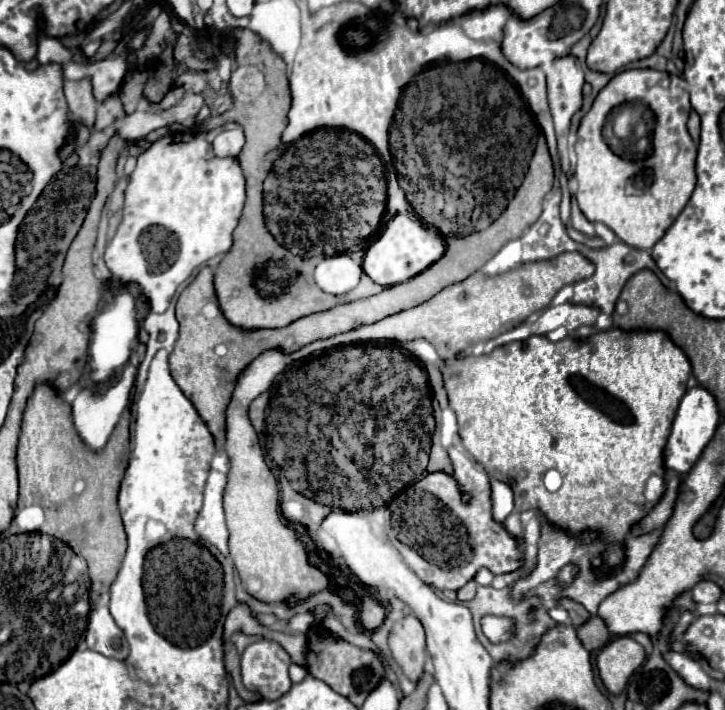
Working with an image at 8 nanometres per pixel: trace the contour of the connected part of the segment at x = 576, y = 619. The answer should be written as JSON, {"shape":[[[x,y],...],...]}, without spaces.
{"shape":[[[561,597],[561,599],[557,601],[557,605],[561,605],[563,609],[567,609],[567,611],[569,611],[569,615],[571,615],[571,619],[573,619],[573,623],[575,623],[575,625],[581,625],[581,623],[585,623],[585,621],[589,619],[587,609],[585,609],[581,603],[573,601],[573,599]]]}

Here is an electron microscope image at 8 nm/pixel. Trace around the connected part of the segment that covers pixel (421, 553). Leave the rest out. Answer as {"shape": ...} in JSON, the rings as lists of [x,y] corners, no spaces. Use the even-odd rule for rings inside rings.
{"shape":[[[455,447],[447,453],[453,473],[429,473],[425,479],[407,487],[401,495],[397,495],[397,499],[393,499],[389,505],[389,537],[421,581],[437,589],[457,591],[473,579],[481,567],[487,567],[495,575],[513,571],[521,563],[521,551],[505,527],[495,523],[491,517],[491,493],[485,491],[491,489],[489,475],[475,465],[469,453]],[[463,493],[469,495],[469,501],[463,501]]]}

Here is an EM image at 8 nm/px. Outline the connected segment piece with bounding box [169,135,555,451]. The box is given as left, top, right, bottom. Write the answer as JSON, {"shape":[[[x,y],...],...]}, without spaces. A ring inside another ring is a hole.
{"shape":[[[541,135],[537,141],[537,147],[535,147],[535,155],[531,159],[529,171],[523,179],[523,185],[517,189],[517,195],[513,197],[509,207],[501,213],[501,217],[489,225],[489,229],[471,233],[463,239],[447,237],[445,239],[447,249],[445,249],[443,257],[439,261],[435,261],[429,269],[425,269],[421,275],[415,275],[413,279],[409,279],[405,283],[391,285],[385,291],[381,291],[373,297],[367,297],[367,299],[343,303],[343,305],[337,305],[329,311],[301,317],[281,329],[251,329],[249,331],[249,329],[241,329],[241,327],[231,325],[225,319],[225,315],[219,307],[217,295],[215,295],[213,269],[203,267],[199,271],[199,275],[193,279],[193,283],[189,287],[185,287],[185,291],[179,295],[177,321],[179,321],[181,329],[179,329],[179,339],[175,341],[175,349],[169,355],[169,365],[171,365],[171,375],[177,381],[177,385],[185,391],[185,395],[189,395],[189,399],[193,399],[197,411],[207,421],[207,425],[215,437],[217,451],[221,451],[225,445],[225,411],[227,411],[235,381],[237,381],[239,373],[259,353],[263,353],[267,349],[281,349],[285,353],[293,353],[317,339],[327,339],[337,333],[357,329],[361,325],[371,325],[383,317],[395,315],[395,313],[411,309],[415,305],[421,305],[427,299],[431,299],[435,293],[439,293],[443,287],[467,279],[471,273],[479,271],[491,257],[495,257],[507,241],[521,237],[521,233],[541,217],[541,203],[543,203],[545,195],[551,191],[553,179],[555,179],[553,161],[551,161],[551,155],[547,149],[547,141]],[[217,345],[219,347],[225,345],[225,355],[217,355],[217,351],[215,351]]]}

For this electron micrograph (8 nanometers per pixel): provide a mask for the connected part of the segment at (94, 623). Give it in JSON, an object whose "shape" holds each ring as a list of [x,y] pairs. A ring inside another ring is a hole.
{"shape":[[[97,605],[89,615],[87,635],[85,635],[87,647],[115,659],[125,659],[129,653],[127,641],[123,637],[123,631],[113,621],[107,605]]]}

